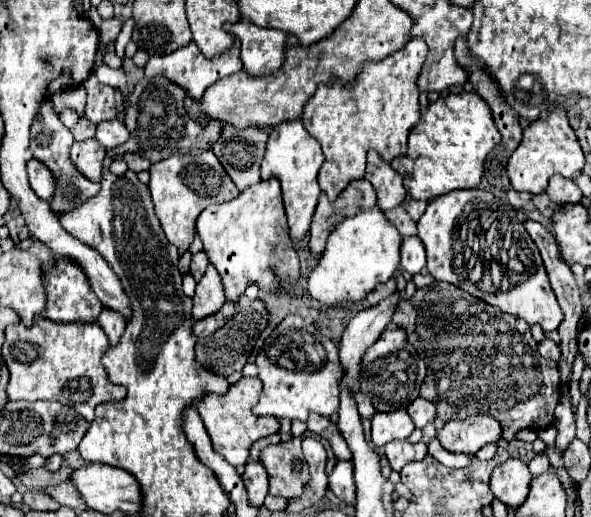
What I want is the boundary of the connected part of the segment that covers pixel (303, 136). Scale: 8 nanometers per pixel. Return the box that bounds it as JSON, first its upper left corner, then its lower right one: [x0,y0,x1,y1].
[261,121,323,241]

